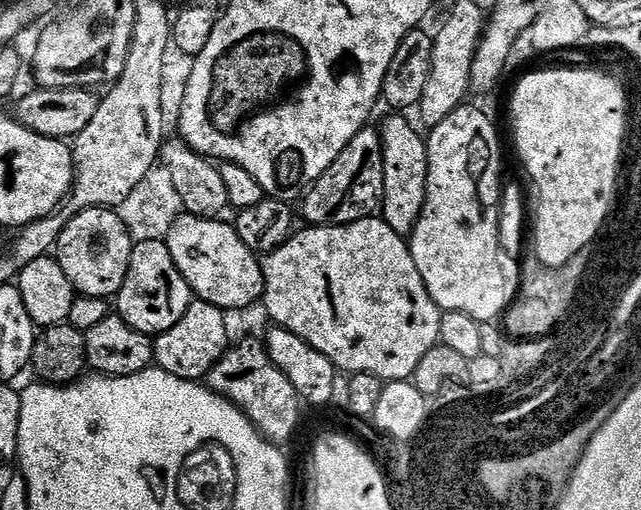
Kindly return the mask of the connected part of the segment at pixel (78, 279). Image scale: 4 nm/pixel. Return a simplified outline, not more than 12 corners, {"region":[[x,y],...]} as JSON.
{"region":[[116,210],[75,213],[54,259],[81,297],[115,297],[134,236]]}

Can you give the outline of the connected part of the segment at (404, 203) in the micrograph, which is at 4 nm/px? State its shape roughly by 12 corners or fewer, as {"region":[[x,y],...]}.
{"region":[[402,114],[378,126],[380,216],[416,227],[426,196],[425,139]]}

